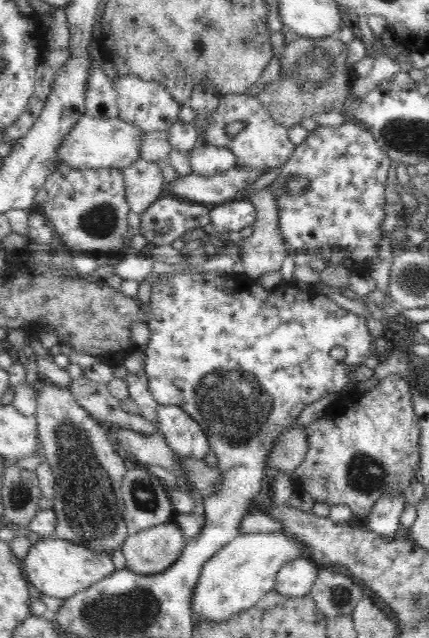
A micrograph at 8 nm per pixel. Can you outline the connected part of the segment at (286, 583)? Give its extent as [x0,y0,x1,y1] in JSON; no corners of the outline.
[275,557,320,598]

